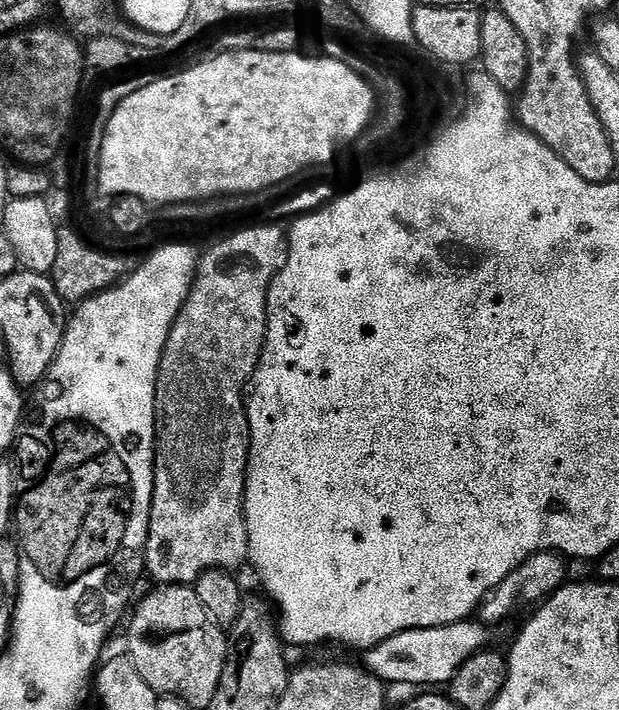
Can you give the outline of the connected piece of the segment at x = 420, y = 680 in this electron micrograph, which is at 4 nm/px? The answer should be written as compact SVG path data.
M469 618L446 626L402 630L367 649L363 653L362 664L369 672L389 685L444 686L451 681L462 662L466 662L466 658L485 647L483 626L485 627L479 619Z

